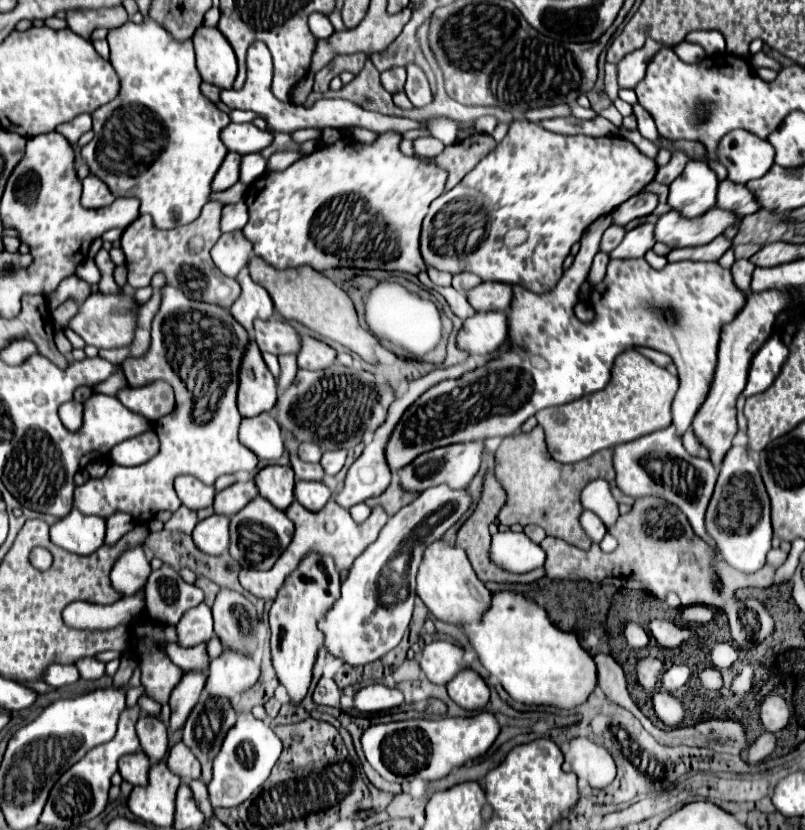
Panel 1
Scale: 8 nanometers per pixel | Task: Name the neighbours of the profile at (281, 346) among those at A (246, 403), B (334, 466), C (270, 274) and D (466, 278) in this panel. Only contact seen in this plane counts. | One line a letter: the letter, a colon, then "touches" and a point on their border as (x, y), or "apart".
A: touches (256, 345)
B: apart
C: touches (285, 320)
D: apart

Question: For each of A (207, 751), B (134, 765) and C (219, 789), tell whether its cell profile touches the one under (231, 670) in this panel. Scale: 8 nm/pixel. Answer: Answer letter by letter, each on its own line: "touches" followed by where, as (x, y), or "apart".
A: touches (218, 696)
B: apart
C: apart

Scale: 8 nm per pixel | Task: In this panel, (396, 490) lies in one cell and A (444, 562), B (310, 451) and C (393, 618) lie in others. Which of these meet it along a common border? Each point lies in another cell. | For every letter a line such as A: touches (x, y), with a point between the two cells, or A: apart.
A: apart
B: apart
C: touches (405, 505)

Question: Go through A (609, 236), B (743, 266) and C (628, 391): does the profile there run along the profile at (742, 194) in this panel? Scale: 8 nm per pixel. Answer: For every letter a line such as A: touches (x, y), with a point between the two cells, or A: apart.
A: apart
B: apart
C: apart

